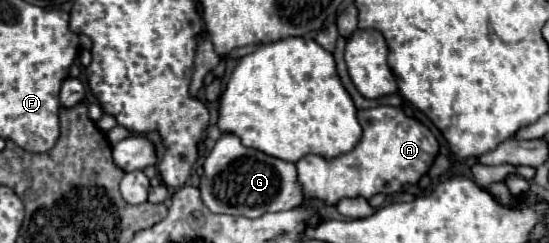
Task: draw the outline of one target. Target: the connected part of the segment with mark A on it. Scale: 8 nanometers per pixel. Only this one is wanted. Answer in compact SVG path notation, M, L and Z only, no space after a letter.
M377 106L357 112L363 136L359 144L333 160L323 160L321 156L303 156L297 166L297 180L303 188L305 198L315 198L323 204L335 206L343 198L371 198L377 192L393 194L405 184L419 182L423 174L429 172L439 144L431 130L421 122L409 118L401 108Z

